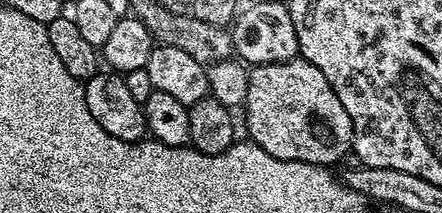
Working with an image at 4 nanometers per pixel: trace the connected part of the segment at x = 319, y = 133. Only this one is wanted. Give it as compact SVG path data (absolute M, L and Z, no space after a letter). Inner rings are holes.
M297 57L281 63L261 63L253 66L248 76L250 89L246 89L246 101L242 108L244 119L248 122L247 138L262 149L266 149L270 157L333 165L332 163L350 155L352 151L350 113L346 113L346 108L342 105L342 101L338 101L330 81L322 77L322 69L318 69L318 65L310 65L310 61Z

